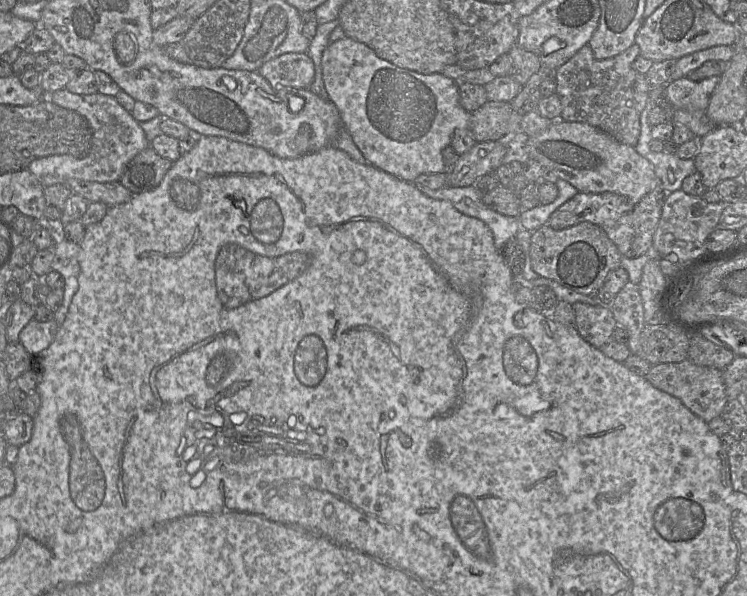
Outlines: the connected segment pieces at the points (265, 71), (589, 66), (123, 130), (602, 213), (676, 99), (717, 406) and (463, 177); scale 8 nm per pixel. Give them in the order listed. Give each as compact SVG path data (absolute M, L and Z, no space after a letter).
M286 53L264 63L257 72L271 85L309 89L315 66L307 53Z
M636 43L619 55L605 60L596 59L592 49L585 45L560 66L553 76L561 102L560 119L592 125L617 141L635 147L640 136L640 116L649 97L650 86L646 75L637 72L633 62L640 56Z
M65 88L48 94L48 97L52 103L74 111L86 120L91 132L91 154L78 158L71 155L54 155L32 161L27 170L44 188L56 184L64 185L68 179L100 183L119 182L127 164L141 151L150 147L140 123L115 97L100 93L73 94Z
M657 185L639 202L631 202L627 197L612 192L578 193L557 208L547 221L554 230L562 230L582 222L589 222L602 228L617 246L622 256L637 258L645 254L653 245L667 192Z
M720 76L695 81L687 77L673 80L664 89L664 98L672 108L706 111Z
M686 359L678 363L653 365L645 377L655 388L678 398L685 407L706 423L721 416L727 396L723 380L723 370L698 366Z
M498 141L476 143L462 154L453 169L445 172L446 186L460 188L472 186L481 176L496 172L503 164L507 148Z

